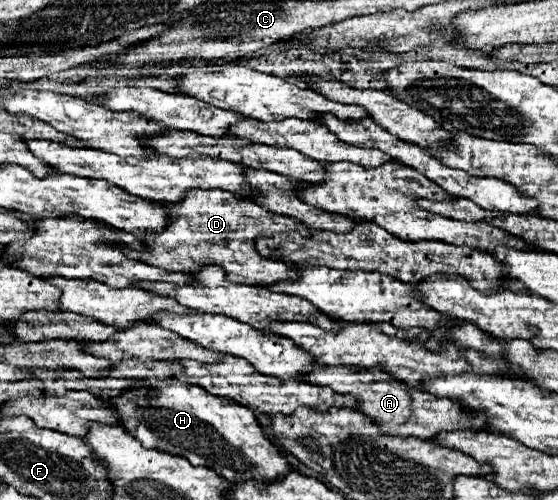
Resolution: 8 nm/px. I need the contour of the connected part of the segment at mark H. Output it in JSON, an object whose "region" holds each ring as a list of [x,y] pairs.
{"region":[[[162,380],[156,386],[128,388],[120,396],[104,400],[104,404],[114,410],[122,428],[140,440],[144,448],[182,456],[190,464],[206,466],[226,480],[258,478],[268,482],[290,470],[284,454],[264,436],[248,406],[212,396],[200,386]]]}

